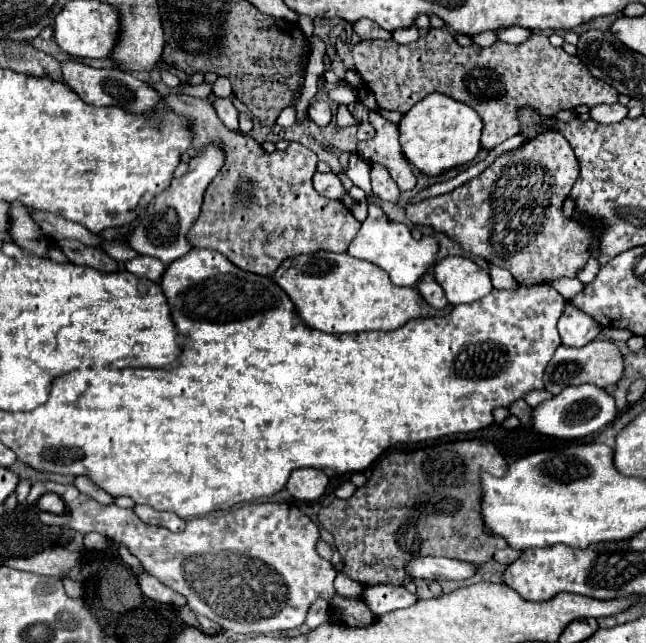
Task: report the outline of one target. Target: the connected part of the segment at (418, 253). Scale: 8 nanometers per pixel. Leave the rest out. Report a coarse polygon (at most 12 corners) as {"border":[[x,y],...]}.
{"border":[[370,200],[346,254],[414,286],[436,264],[438,242],[414,240]]}

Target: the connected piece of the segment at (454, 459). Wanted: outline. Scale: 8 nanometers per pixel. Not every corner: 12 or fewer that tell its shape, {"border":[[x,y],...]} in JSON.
{"border":[[492,442],[390,450],[318,512],[364,586],[412,556],[486,564]]}

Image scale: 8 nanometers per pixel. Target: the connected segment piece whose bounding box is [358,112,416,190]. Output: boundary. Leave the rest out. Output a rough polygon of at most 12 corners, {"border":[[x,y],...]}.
{"border":[[370,112],[372,140],[358,142],[366,162],[388,168],[400,190],[416,178],[400,150],[398,126]]}

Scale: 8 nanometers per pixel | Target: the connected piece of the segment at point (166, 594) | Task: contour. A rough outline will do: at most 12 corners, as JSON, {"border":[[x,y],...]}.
{"border":[[144,572],[142,592],[174,606],[184,606],[184,596]]}

